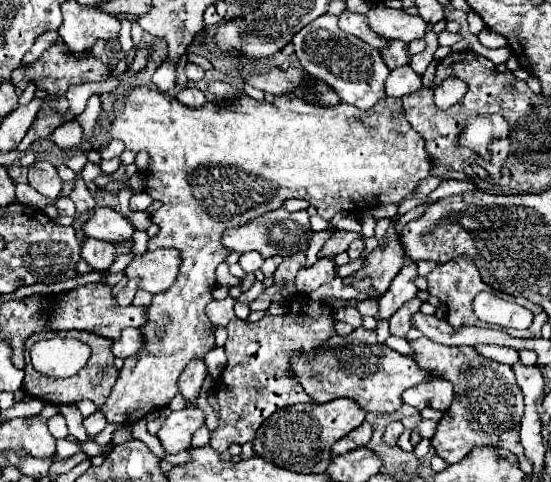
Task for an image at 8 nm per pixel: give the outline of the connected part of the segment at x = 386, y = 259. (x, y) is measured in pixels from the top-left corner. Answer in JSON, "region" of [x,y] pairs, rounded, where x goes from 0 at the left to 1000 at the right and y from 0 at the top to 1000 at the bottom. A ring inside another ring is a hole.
{"region":[[[715,463],[704,471],[704,508],[701,512],[682,512],[682,521],[675,521],[664,537],[664,550],[657,558],[650,558],[642,571],[628,575],[624,587],[639,591],[642,583],[653,579],[675,579],[675,600],[679,612],[697,612],[697,604],[708,595],[711,579],[719,575],[719,566],[730,558],[737,529],[733,517],[722,500],[722,479],[715,475]]]}

